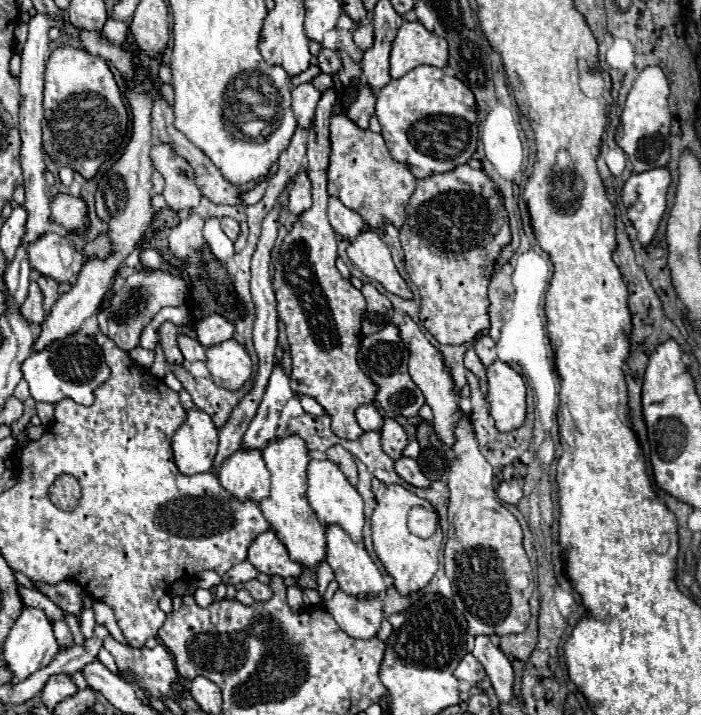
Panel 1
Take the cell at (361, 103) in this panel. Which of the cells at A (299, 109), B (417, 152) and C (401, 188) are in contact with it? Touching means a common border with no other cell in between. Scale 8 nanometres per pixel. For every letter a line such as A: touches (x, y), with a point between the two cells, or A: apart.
A: apart
B: touches (375, 103)
C: touches (355, 122)

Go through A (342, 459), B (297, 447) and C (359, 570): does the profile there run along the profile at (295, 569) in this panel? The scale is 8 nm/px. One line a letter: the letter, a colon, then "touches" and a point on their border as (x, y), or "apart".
A: apart
B: touches (286, 548)
C: apart

